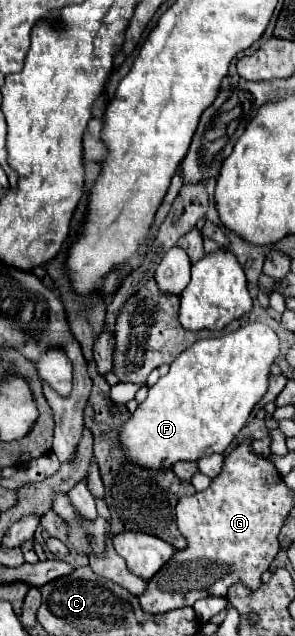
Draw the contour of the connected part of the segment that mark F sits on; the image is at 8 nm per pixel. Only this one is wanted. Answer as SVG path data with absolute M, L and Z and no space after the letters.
M249 323L233 333L217 339L199 339L193 347L183 351L171 371L149 387L149 395L139 403L137 411L121 427L121 445L127 453L127 461L143 469L173 469L179 461L197 463L201 457L223 453L235 435L243 429L251 409L265 395L269 385L269 367L279 353L279 337L263 323Z

